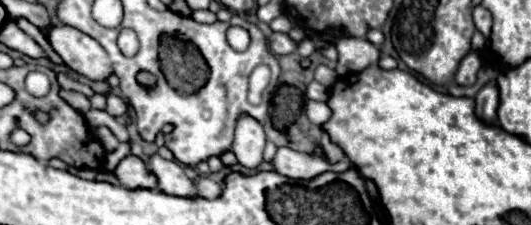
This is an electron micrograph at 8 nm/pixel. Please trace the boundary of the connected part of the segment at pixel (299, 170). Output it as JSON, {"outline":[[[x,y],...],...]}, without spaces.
{"outline":[[[279,148],[273,160],[273,166],[279,174],[293,178],[293,180],[311,180],[323,172],[333,171],[342,173],[351,167],[350,161],[345,158],[337,164],[329,164],[325,158],[315,154],[303,154],[291,148]]]}

